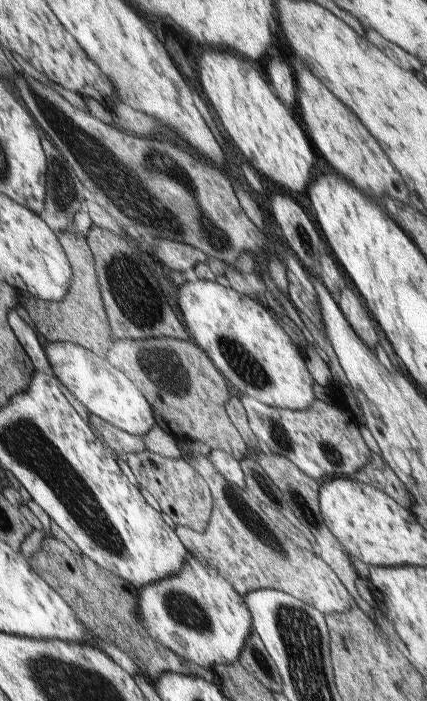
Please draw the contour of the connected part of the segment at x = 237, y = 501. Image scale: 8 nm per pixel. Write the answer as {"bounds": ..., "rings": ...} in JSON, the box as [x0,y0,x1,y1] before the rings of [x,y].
{"bounds":[175,450,365,614],"rings":[[[185,450],[181,458],[195,468],[213,496],[211,520],[203,534],[187,526],[175,528],[177,538],[189,554],[195,554],[201,562],[215,566],[241,596],[255,590],[277,590],[299,598],[301,602],[317,608],[323,614],[341,614],[355,606],[361,606],[365,610],[353,590],[347,590],[343,586],[339,576],[317,556],[317,552],[295,546],[291,538],[279,532],[259,510],[257,498],[229,482],[219,470],[215,470],[209,454],[191,454]]]}

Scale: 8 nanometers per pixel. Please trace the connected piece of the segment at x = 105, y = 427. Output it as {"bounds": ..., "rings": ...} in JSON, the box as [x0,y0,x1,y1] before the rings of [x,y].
{"bounds":[89,416,147,458],"rings":[[[89,416],[89,426],[95,432],[95,436],[103,442],[103,446],[113,448],[121,458],[127,454],[139,454],[147,450],[143,436],[133,436],[109,422],[103,422],[99,416]]]}

